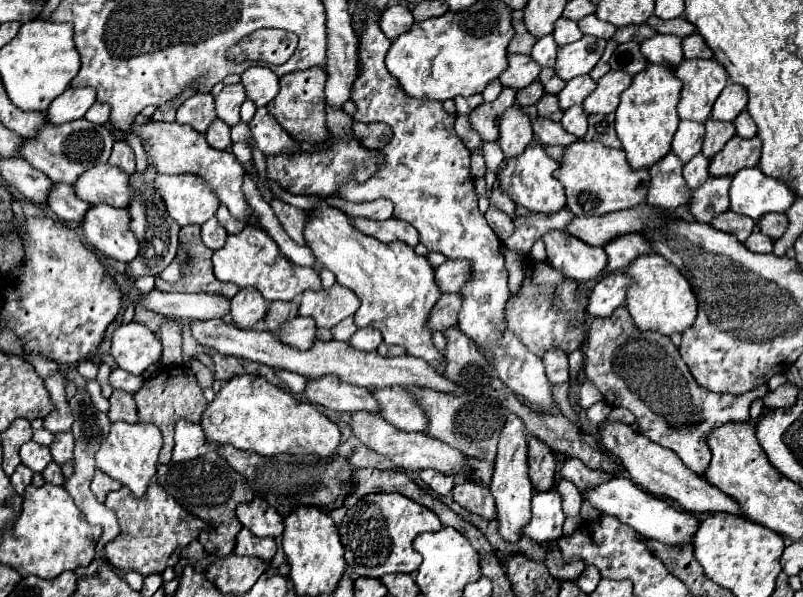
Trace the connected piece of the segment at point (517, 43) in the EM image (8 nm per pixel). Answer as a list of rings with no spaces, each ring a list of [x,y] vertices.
[[[513,10],[513,26],[515,26],[515,36],[509,44],[509,52],[531,54],[531,48],[537,42],[537,38],[527,32],[527,28],[523,24],[523,10]]]

